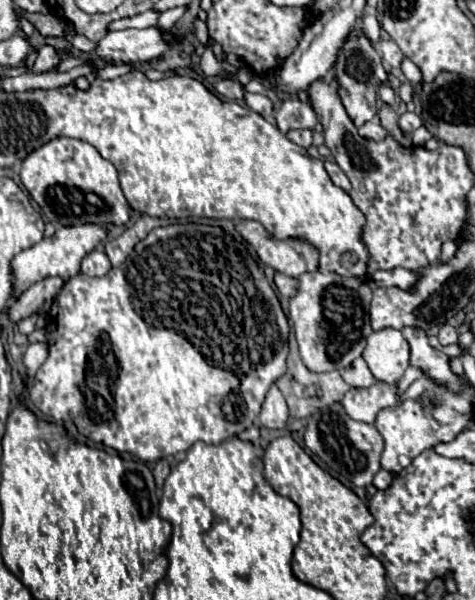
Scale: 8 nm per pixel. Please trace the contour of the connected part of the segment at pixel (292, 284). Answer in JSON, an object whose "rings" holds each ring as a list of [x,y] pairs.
{"rings":[[[276,273],[274,283],[276,283],[278,291],[280,291],[284,297],[294,297],[296,291],[298,291],[298,279],[286,277],[286,275],[282,275],[282,273]]]}

